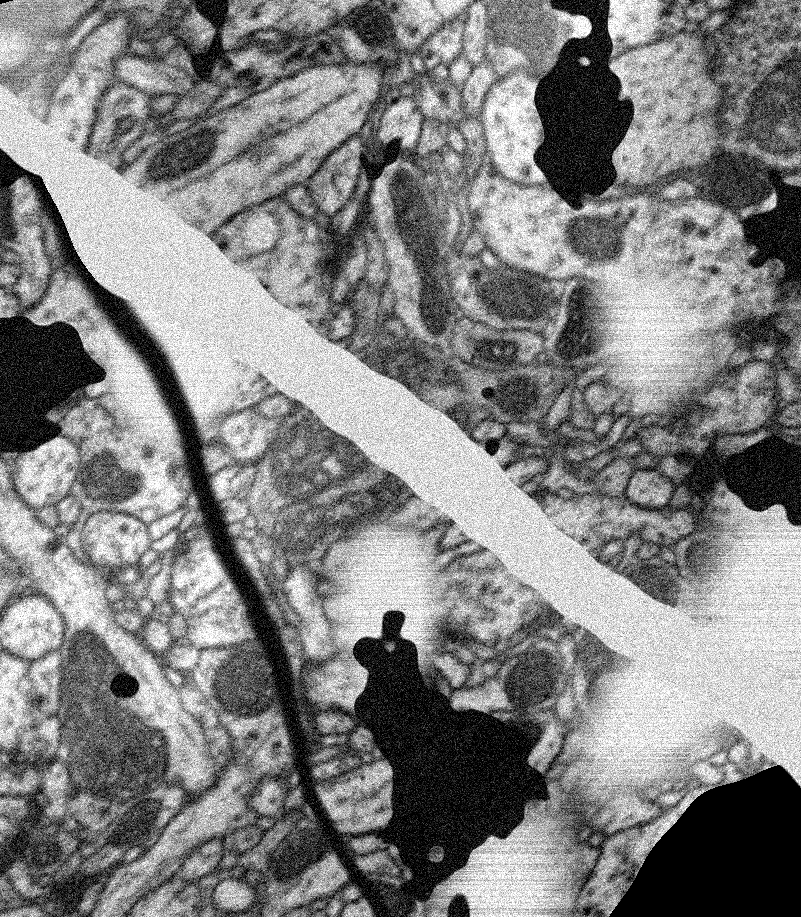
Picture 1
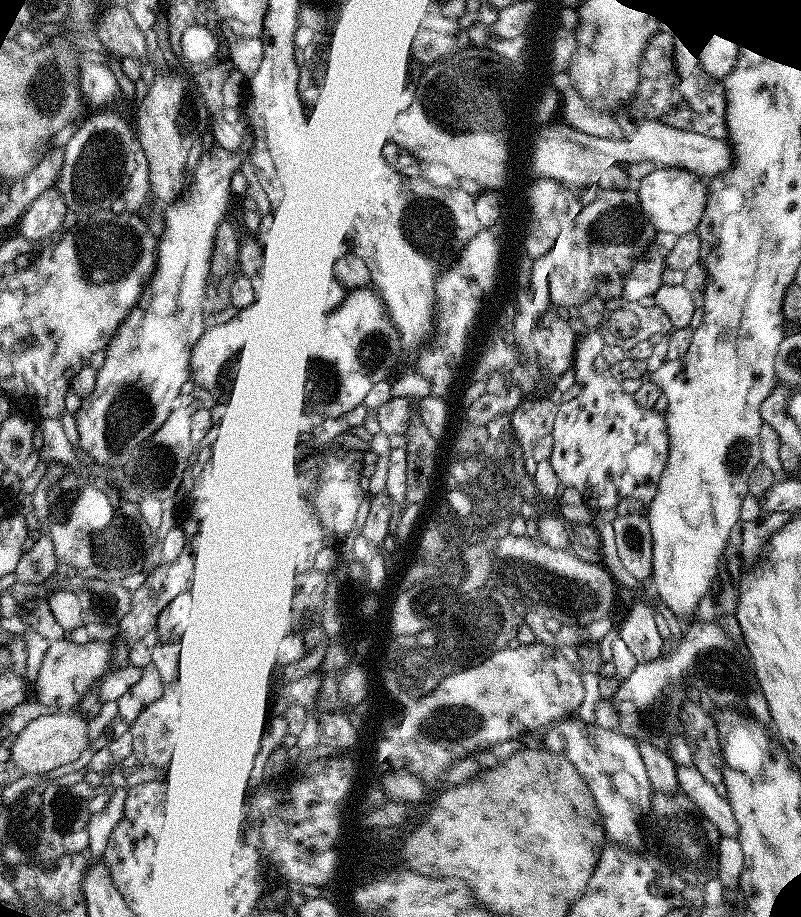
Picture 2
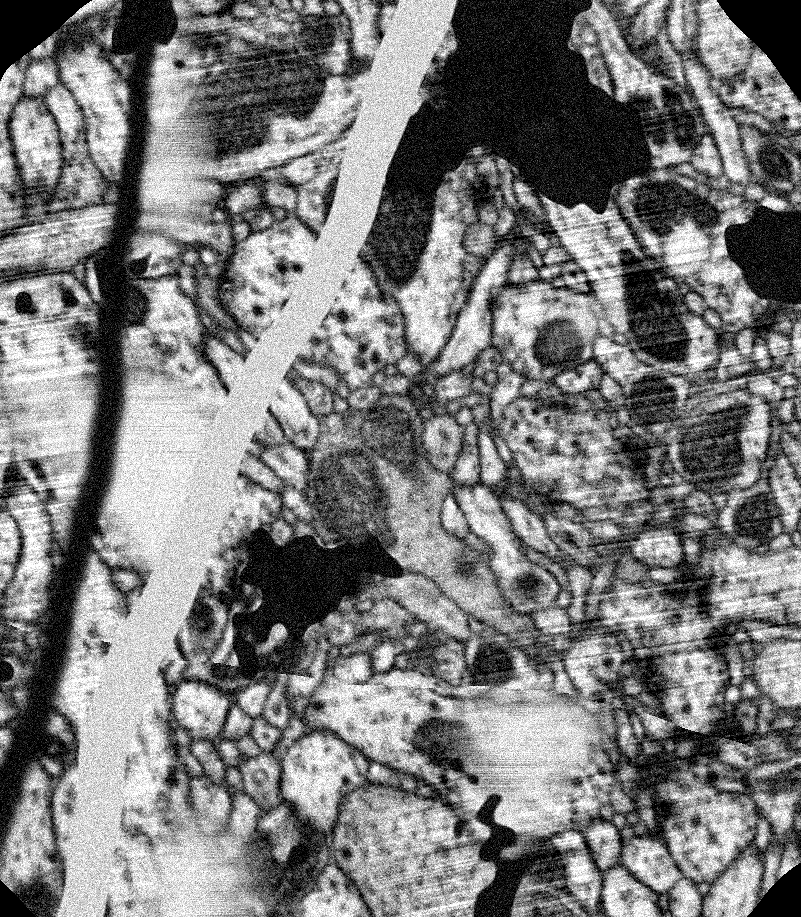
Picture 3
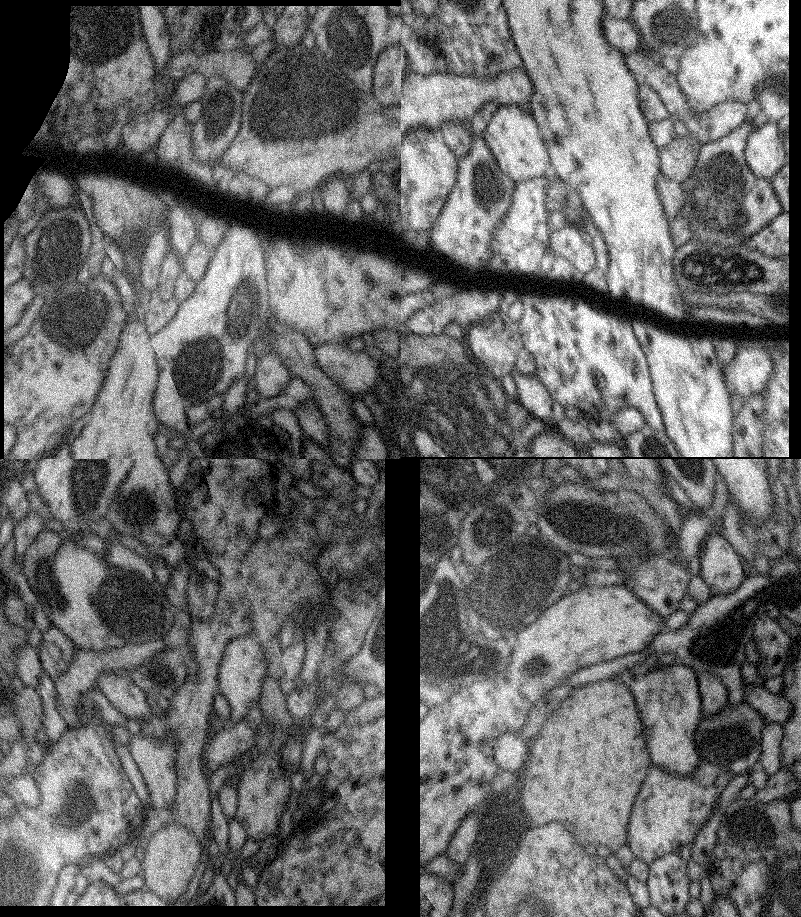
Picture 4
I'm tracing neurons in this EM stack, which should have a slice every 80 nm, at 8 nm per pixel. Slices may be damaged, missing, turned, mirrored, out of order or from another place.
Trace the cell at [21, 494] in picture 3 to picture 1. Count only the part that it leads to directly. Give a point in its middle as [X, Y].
[123, 118]

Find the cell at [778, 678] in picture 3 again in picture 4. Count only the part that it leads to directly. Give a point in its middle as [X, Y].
[167, 865]

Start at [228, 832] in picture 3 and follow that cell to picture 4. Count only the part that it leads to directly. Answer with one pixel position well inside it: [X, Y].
[776, 709]

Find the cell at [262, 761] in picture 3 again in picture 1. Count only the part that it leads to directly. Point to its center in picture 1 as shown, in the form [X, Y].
[481, 78]

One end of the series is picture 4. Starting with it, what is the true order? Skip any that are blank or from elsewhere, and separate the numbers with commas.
4, 2, 1, 3

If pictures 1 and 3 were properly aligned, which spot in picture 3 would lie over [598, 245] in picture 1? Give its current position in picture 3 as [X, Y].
[443, 734]

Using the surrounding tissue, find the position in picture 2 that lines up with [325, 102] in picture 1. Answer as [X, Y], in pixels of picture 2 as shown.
[693, 569]

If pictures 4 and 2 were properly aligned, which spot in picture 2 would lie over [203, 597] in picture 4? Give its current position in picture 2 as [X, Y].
[169, 558]

